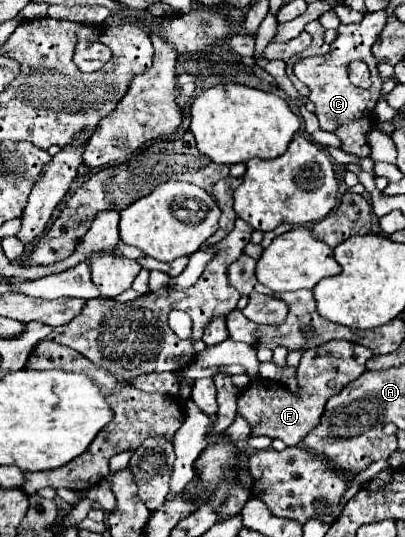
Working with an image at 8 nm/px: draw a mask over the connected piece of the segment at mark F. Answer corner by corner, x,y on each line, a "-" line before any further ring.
331,340
331,344
325,344
323,348
311,348
303,352
298,366
296,378
301,386
299,396
291,396
287,388
275,380
257,378
239,396
237,412
249,422
253,436
281,438
287,446
297,446
307,432
319,424
327,400
333,394
339,394
343,386
357,380
365,372
365,362
371,356
373,352
369,348
343,340

